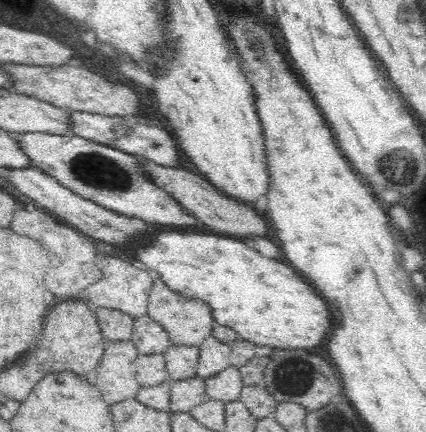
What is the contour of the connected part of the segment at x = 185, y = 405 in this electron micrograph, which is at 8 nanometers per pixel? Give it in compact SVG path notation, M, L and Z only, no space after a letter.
M194 377L171 381L170 412L190 412L194 406L208 399L204 379Z

